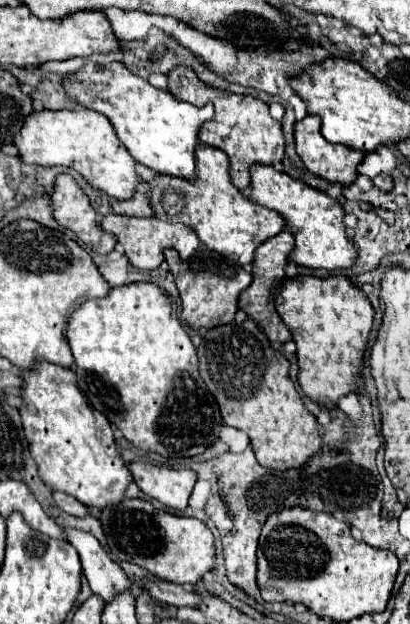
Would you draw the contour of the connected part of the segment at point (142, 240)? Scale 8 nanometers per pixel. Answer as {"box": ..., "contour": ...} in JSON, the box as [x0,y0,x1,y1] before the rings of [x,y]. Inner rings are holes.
{"box":[101,214,199,270],"contour":[[[109,214],[101,220],[101,228],[115,234],[119,242],[123,242],[123,250],[129,258],[129,262],[135,268],[141,270],[153,270],[161,266],[161,254],[165,248],[173,248],[181,254],[181,258],[191,258],[199,250],[199,238],[195,230],[191,232],[189,226],[183,226],[179,222],[167,222],[161,220],[159,216],[149,216],[149,218],[135,218],[135,216],[121,216],[121,214]]]}

